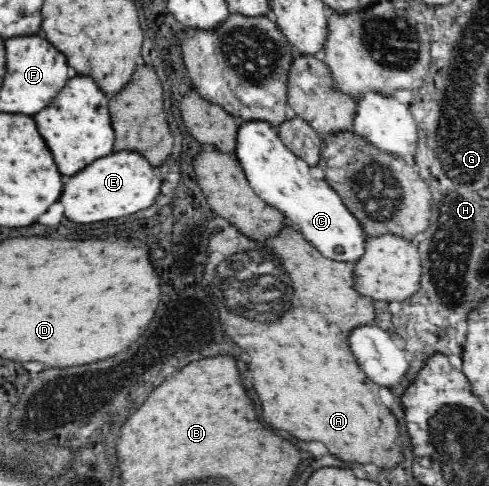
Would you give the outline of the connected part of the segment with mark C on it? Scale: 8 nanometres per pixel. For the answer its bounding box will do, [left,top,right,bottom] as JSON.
[236,121,368,264]

